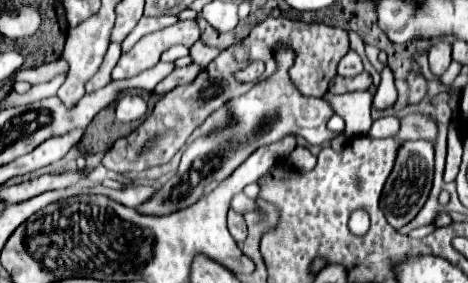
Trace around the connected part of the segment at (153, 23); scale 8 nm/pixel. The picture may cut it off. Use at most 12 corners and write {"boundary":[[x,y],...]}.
{"boundary":[[144,16],[122,42],[128,52],[142,36],[172,26],[176,16]]}

